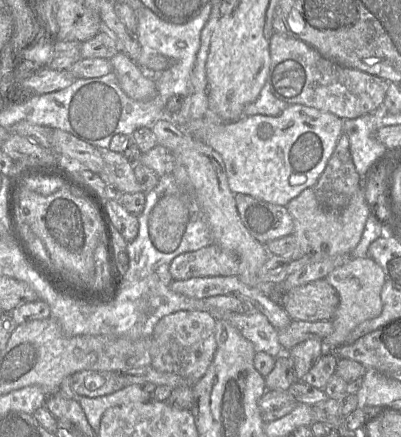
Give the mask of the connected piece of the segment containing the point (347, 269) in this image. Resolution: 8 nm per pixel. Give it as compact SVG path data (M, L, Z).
M367 256L347 260L328 273L325 279L337 291L339 303L333 314L333 331L323 340L328 349L336 349L345 344L346 337L359 323L381 311L380 293L385 282L385 275L382 268Z

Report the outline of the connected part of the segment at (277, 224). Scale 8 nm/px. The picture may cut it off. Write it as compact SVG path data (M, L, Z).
M241 193L235 194L234 198L242 223L260 243L293 233L293 219L286 207Z

